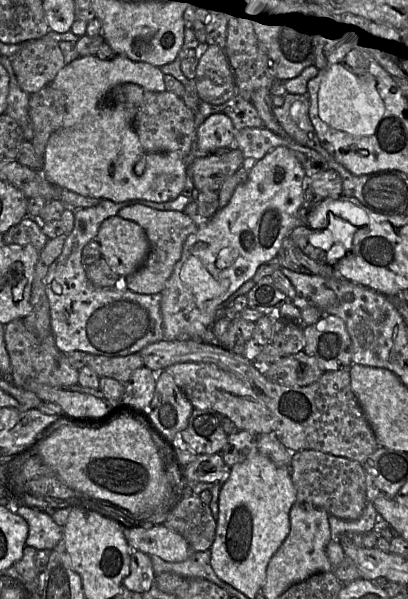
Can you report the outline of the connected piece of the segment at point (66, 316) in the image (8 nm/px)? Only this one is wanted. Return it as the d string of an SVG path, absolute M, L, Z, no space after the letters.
M180 195L168 202L157 203L142 199L114 202L101 200L96 206L74 210L74 228L65 239L60 256L49 267L46 276L46 295L50 306L51 329L59 351L69 354L82 351L105 357L122 357L139 353L149 344L164 339L162 330L161 293L139 294L122 285L113 289L95 287L87 278L82 251L98 233L102 222L117 216L120 209L142 204L158 210L184 212L191 198Z

